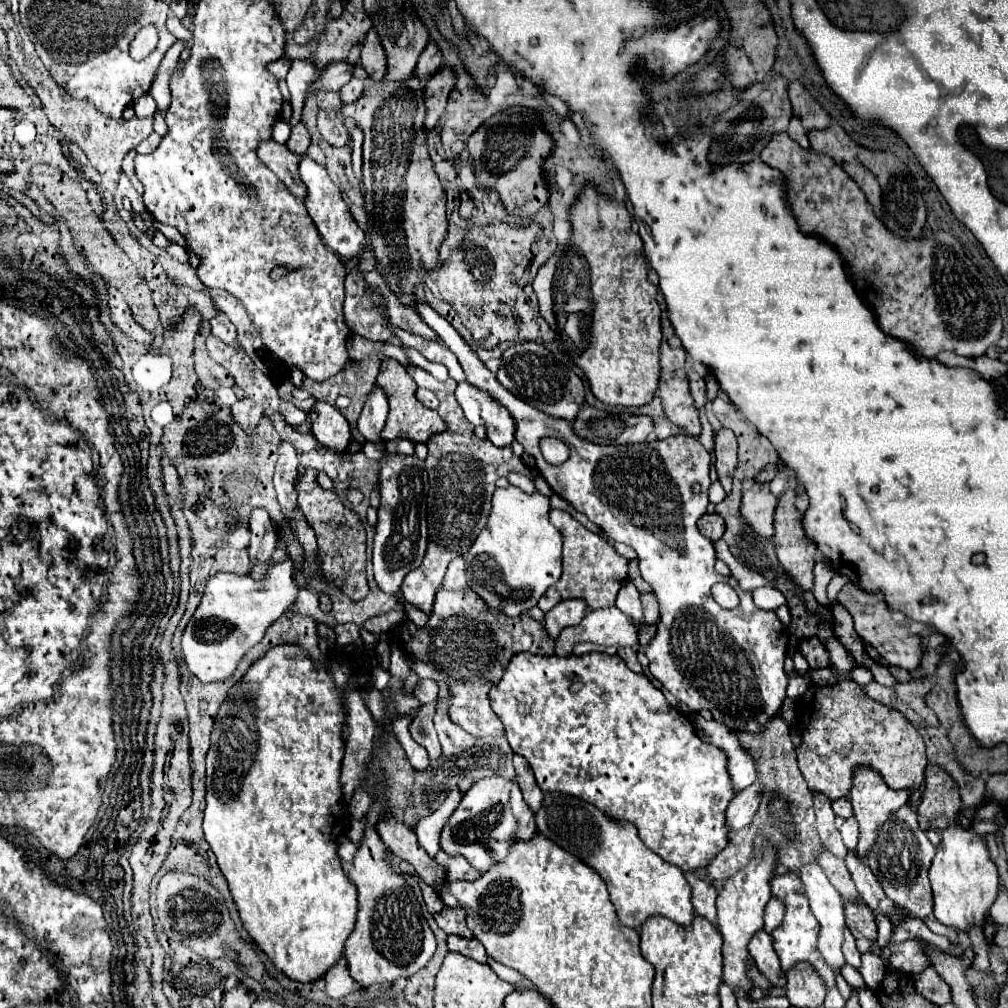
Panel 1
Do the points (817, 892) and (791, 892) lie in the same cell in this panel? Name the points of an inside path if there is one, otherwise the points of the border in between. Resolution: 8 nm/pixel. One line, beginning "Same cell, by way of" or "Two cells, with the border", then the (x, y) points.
Two cells, with the border (798, 874), (808, 897), (810, 908), (821, 926), (818, 948), (824, 960), (833, 970)

